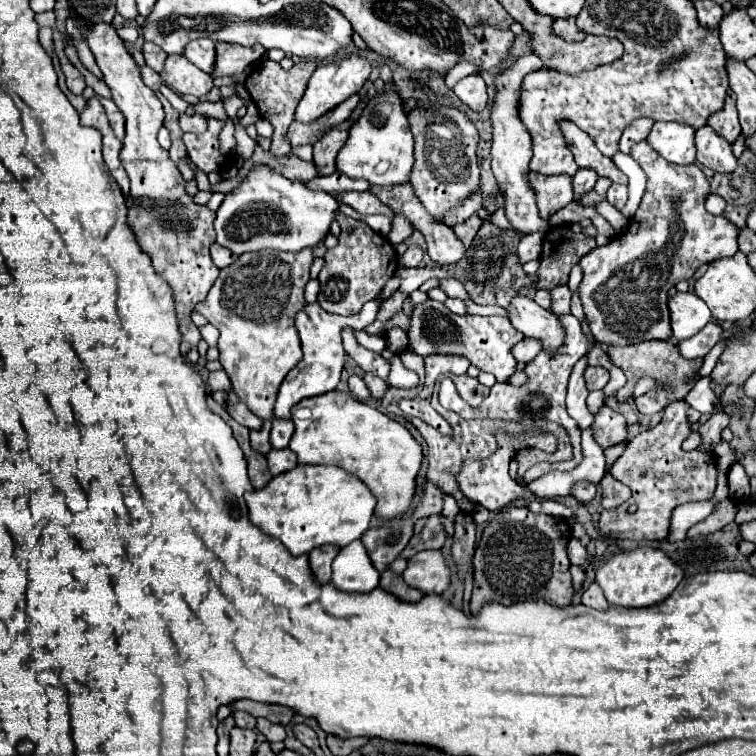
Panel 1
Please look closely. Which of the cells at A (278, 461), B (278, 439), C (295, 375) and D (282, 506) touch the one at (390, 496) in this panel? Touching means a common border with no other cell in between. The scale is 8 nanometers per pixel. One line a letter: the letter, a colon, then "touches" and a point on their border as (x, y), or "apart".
A: touches (295, 454)
B: touches (292, 432)
C: touches (314, 396)
D: touches (351, 474)

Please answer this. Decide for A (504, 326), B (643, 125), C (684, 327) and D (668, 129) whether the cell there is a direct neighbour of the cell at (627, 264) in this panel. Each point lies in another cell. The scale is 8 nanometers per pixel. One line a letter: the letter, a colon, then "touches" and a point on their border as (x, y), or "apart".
A: apart
B: touches (635, 144)
C: touches (670, 318)
D: touches (666, 158)

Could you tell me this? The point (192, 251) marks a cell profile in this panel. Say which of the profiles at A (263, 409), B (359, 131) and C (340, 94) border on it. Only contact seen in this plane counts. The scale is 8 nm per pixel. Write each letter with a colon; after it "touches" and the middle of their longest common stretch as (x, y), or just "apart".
A: touches (209, 291)
B: apart
C: apart

